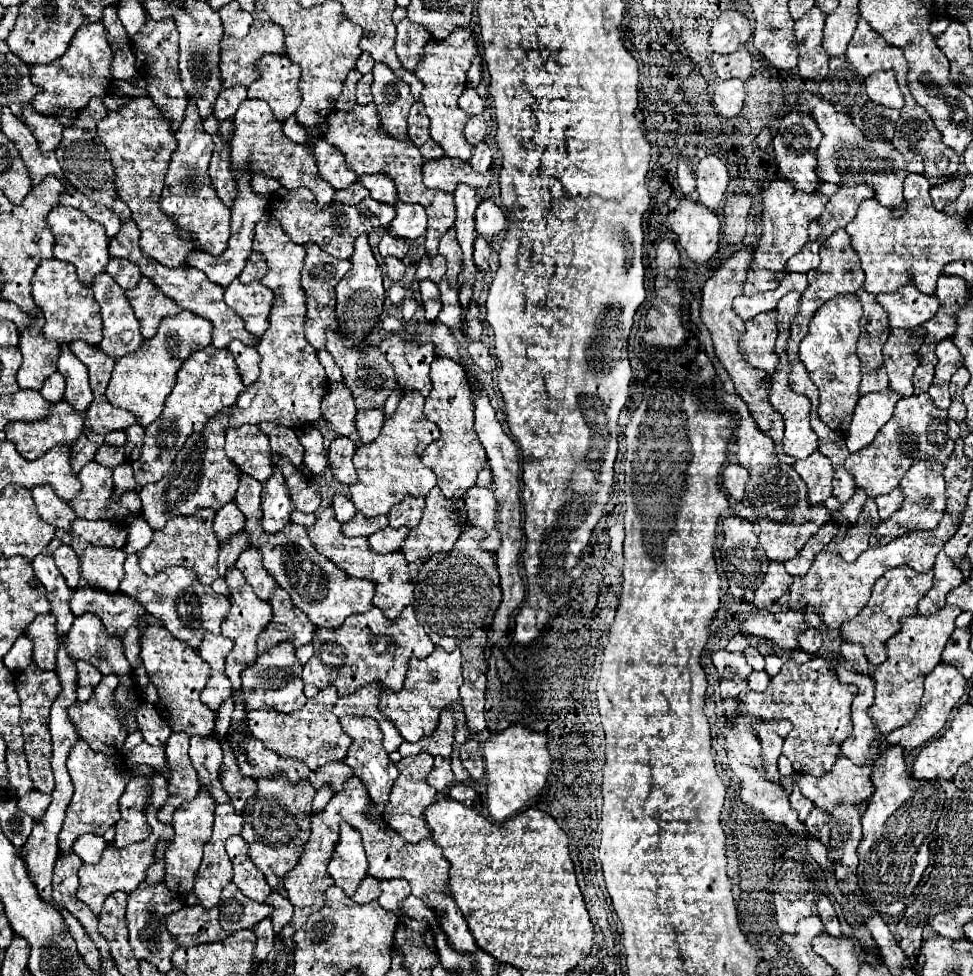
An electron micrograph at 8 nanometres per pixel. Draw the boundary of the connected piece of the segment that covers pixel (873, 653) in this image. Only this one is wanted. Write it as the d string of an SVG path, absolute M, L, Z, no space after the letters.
M893 567L889 569L883 577L877 579L873 585L873 593L865 609L853 621L845 621L839 627L839 635L843 641L849 643L861 643L865 647L865 657L869 663L879 665L885 661L887 651L885 651L885 641L899 631L899 619L905 615L915 615L917 613L917 601L931 589L933 585L933 573L915 573L909 567Z

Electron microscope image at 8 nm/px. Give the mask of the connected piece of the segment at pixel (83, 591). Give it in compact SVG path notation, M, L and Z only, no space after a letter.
M93 585L75 589L71 597L71 611L77 617L87 611L99 615L107 633L117 633L119 637L123 637L131 625L135 625L139 631L149 627L149 621L145 619L145 607L135 597L131 599L123 593L109 595L105 591L97 591Z

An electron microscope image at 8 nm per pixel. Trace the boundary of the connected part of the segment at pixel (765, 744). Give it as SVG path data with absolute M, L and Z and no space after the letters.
M785 719L762 720L753 727L756 735L761 739L763 755L765 755L765 769L767 769L767 779L779 781L779 771L777 771L777 759L781 755L783 739L789 735L791 725Z

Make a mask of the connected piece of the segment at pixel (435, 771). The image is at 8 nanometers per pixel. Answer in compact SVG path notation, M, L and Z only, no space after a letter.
M435 757L435 767L431 769L429 777L429 785L435 787L437 791L443 791L445 787L451 785L453 781L453 771L451 771L451 759L443 759L443 757Z

